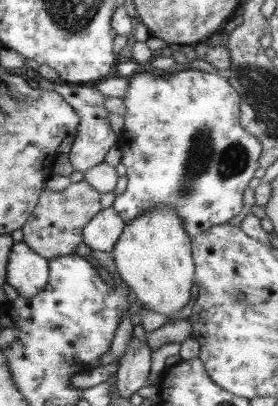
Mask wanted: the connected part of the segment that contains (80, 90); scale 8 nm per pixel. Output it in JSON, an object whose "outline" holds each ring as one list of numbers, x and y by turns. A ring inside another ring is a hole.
{"outline":[[52,82,53,90,66,101,74,112,78,114,78,127,76,137,72,143,72,148,68,155,68,160,73,171,78,171,82,174,88,172,88,169,98,166,103,163,104,156,107,151,116,144,117,136,112,132,108,122,108,112,104,109,104,98,98,93,94,83,92,84,74,84,74,83,59,83]]}

